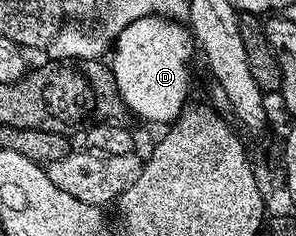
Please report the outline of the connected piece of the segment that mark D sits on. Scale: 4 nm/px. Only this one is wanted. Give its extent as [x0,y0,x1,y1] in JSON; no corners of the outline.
[108,18,196,123]

